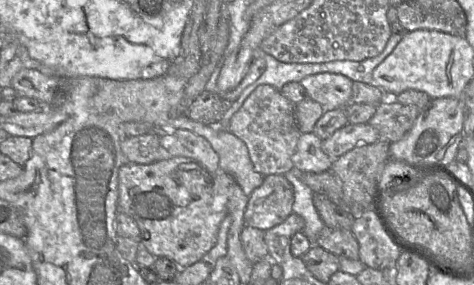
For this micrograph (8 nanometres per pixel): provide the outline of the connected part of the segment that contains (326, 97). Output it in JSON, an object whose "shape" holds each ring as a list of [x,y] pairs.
{"shape":[[[319,73],[301,80],[309,98],[321,104],[325,110],[344,108],[349,104],[353,81],[341,74]]]}

